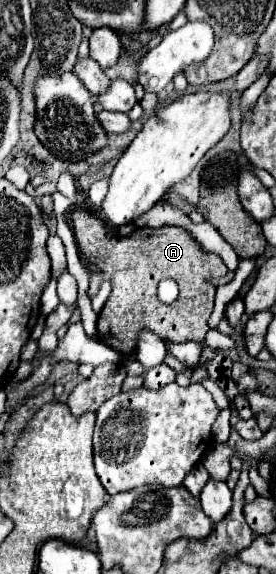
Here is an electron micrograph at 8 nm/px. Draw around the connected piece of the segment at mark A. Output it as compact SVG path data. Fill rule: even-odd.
M75 207L71 211L71 225L75 231L75 241L77 247L83 251L83 239L91 239L91 243L87 245L87 255L89 255L89 263L95 265L95 275L91 277L88 295L92 298L104 281L111 281L111 295L105 303L105 307L99 313L99 323L97 323L97 339L101 343L105 343L107 347L119 351L123 357L133 355L137 349L137 341L139 341L139 333L143 329L149 329L151 333L155 333L157 337L161 337L163 341L169 343L187 343L187 341L197 341L197 343L205 343L205 335L211 329L209 327L209 317L213 313L213 303L215 303L215 291L217 287L209 283L209 277L223 277L227 273L225 263L217 257L217 255L209 255L205 253L193 239L191 235L181 229L181 227L159 227L159 229L151 229L151 227L139 227L137 231L133 231L129 237L107 237L105 231L105 223L101 223L101 219L97 215L93 215L87 207ZM163 279L175 279L179 285L179 297L171 303L165 305L157 299L157 285Z

